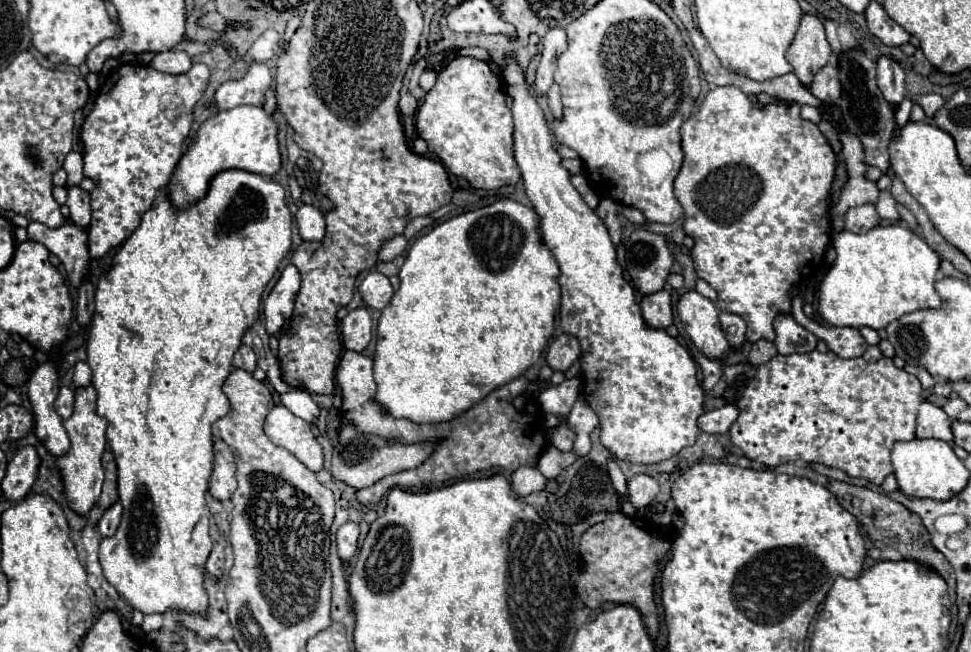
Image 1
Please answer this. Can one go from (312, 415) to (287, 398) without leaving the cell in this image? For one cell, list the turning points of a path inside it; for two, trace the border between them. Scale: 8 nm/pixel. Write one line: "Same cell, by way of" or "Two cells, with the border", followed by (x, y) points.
Same cell, by way of (301, 404)

